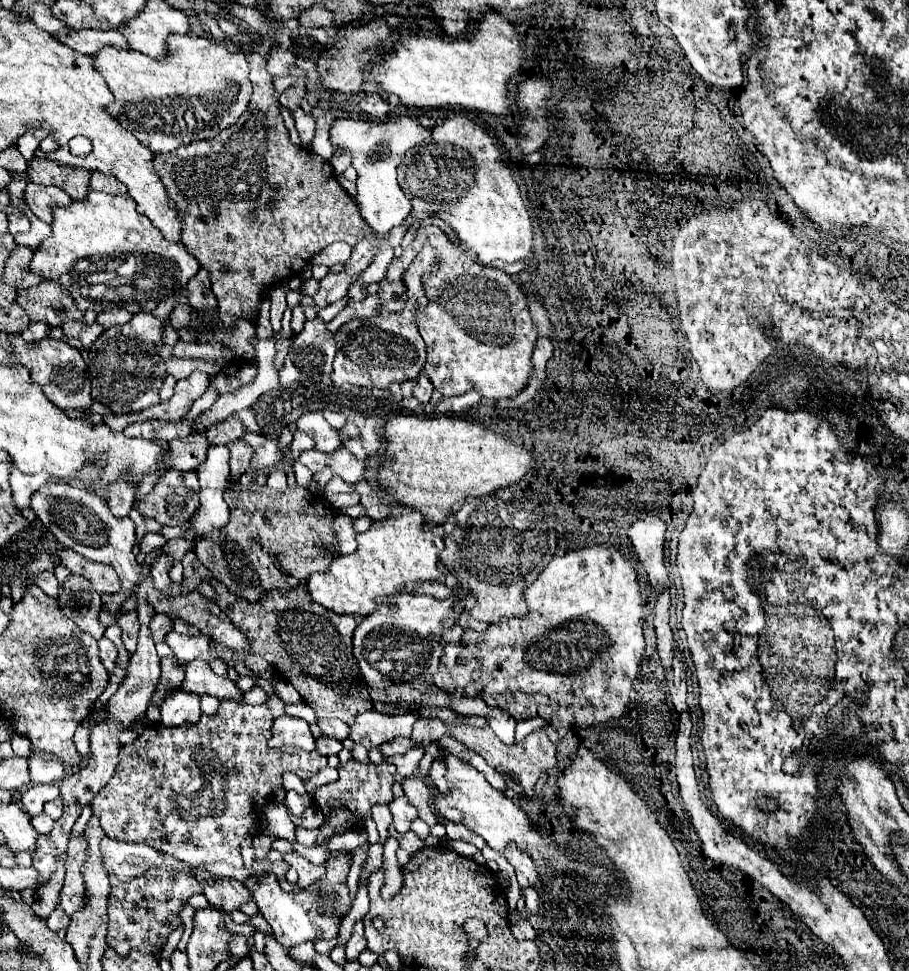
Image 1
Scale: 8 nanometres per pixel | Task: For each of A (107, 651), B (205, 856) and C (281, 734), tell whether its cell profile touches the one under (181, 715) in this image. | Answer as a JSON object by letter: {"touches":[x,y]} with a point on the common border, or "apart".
{"A":"apart","B":{"touches":[181,724]},"C":"apart"}

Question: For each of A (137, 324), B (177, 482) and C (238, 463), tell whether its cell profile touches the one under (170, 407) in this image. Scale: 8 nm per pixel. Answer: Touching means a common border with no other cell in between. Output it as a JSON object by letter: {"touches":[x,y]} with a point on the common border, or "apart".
{"A":{"touches":[153,405]},"B":"apart","C":"apart"}

